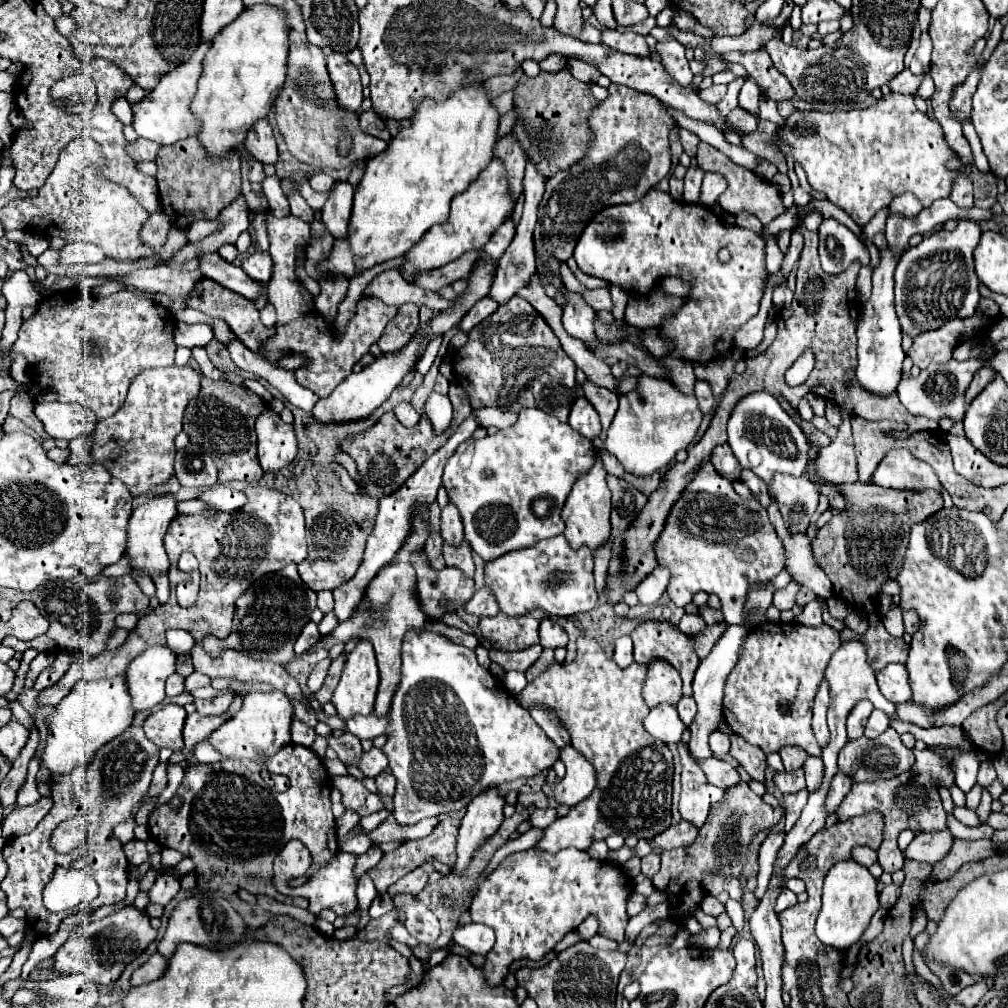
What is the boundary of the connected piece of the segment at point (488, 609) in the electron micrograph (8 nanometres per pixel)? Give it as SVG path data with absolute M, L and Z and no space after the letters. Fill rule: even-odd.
M482 586L480 590L474 592L474 596L466 602L466 610L470 614L476 614L476 616L496 616L498 614L498 602L492 594L492 590L488 586Z

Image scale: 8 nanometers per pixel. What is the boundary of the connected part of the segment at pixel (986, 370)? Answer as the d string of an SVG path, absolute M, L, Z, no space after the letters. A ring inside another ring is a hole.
M992 366L980 368L980 370L974 374L974 380L972 380L972 384L970 384L970 392L966 394L966 402L972 402L972 400L994 380L996 374L998 374L998 372L996 372Z

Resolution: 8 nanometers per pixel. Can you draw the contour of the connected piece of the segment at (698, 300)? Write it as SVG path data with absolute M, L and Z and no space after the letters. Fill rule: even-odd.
M656 188L648 190L638 202L610 206L586 226L582 232L574 260L578 268L588 274L606 280L608 284L620 286L630 294L648 294L654 290L656 282L668 276L678 276L690 284L690 292L684 296L684 304L674 312L674 316L666 316L660 324L660 334L672 342L670 358L680 358L696 364L712 362L734 348L734 334L758 314L760 300L764 294L764 280L768 276L766 270L766 248L764 240L758 232L742 228L738 224L726 224L712 208L704 204L688 204L674 200L668 192L660 192ZM718 250L730 250L730 262L722 264L718 260Z

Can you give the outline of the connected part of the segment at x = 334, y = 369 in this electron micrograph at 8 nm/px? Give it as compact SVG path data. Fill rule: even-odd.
M364 296L358 300L356 312L348 320L344 332L338 334L338 330L334 326L336 320L328 320L324 314L320 314L318 310L312 308L308 312L302 312L298 318L294 318L288 324L276 324L276 334L266 338L260 344L260 350L256 354L260 358L264 358L266 362L270 362L272 366L276 366L280 360L284 360L288 356L302 356L306 360L306 364L292 370L298 384L316 392L320 398L326 398L346 376L352 374L352 366L368 352L368 348L374 342L378 342L382 328L396 314L398 314L396 306L388 306L374 296ZM324 332L328 334L328 338L324 338Z

